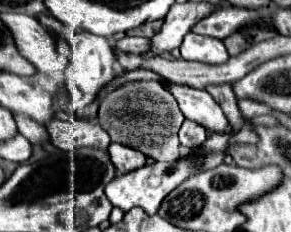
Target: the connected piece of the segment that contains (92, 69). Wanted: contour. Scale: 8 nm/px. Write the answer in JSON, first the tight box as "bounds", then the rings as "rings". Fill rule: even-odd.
{"bounds":[65,31,115,99],"rings":[[[77,31],[71,39],[71,47],[73,71],[65,71],[69,95],[75,99],[77,91],[97,93],[113,79],[115,73],[115,53],[111,43],[105,37],[93,35],[89,31]]]}

